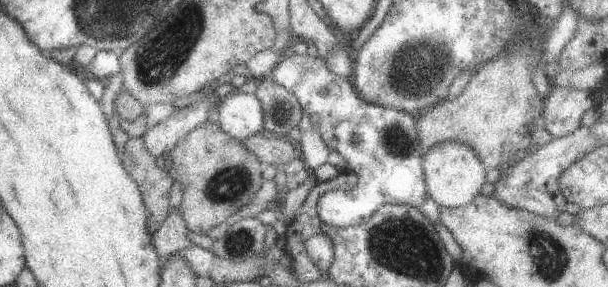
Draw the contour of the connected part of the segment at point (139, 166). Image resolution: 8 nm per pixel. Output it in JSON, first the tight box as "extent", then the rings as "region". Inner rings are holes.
{"extent":[121,137,173,234],"region":[[[140,137],[128,138],[123,147],[121,160],[124,170],[139,186],[139,191],[142,194],[142,200],[148,213],[147,229],[151,234],[160,227],[161,222],[169,212],[169,190],[173,183],[173,179],[164,168],[156,166],[154,163],[156,162],[156,159],[144,148]]]}

